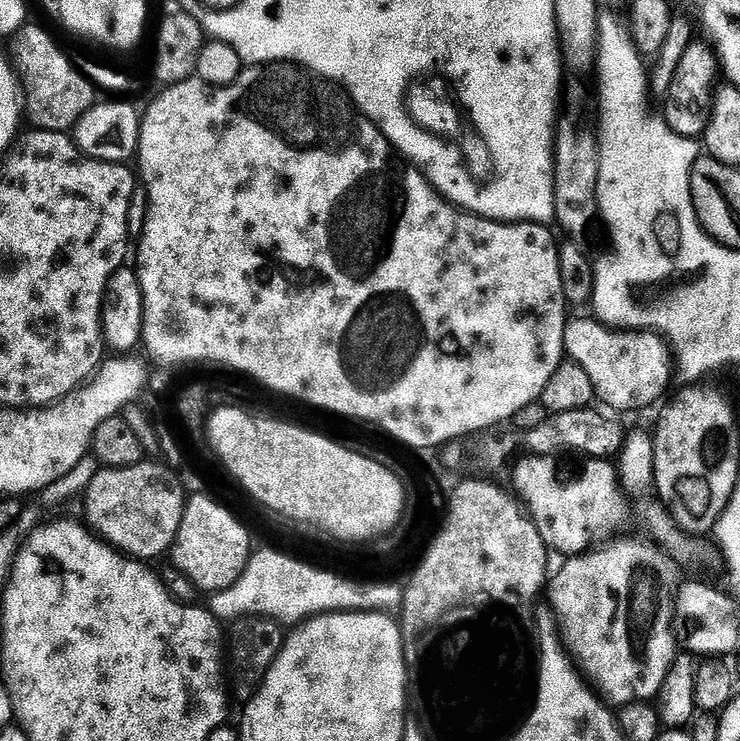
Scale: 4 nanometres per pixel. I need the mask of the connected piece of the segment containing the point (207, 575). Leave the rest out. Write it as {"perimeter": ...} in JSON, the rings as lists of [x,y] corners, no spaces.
{"perimeter":[[[196,494],[185,503],[182,526],[170,549],[170,564],[183,576],[190,578],[190,582],[194,582],[201,593],[219,594],[238,582],[253,551],[252,540],[247,530],[240,525],[239,518],[230,509],[223,508],[219,499],[208,503]]]}

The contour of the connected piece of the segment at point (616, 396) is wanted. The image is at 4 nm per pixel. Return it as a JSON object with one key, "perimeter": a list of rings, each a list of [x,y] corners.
{"perimeter":[[[595,318],[569,319],[563,333],[567,359],[586,370],[590,382],[594,382],[596,400],[605,409],[625,414],[665,399],[664,391],[672,380],[672,372],[674,376],[674,356],[663,335],[647,330],[617,330]]]}

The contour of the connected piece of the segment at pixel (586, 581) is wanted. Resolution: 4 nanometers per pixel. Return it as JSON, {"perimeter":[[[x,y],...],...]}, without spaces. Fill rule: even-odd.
{"perimeter":[[[618,540],[598,554],[588,552],[569,557],[548,584],[548,600],[555,612],[565,651],[570,653],[577,669],[600,699],[612,706],[633,704],[636,700],[651,701],[648,692],[656,697],[660,695],[656,684],[640,681],[640,668],[632,661],[632,652],[628,652],[624,606],[627,604],[628,580],[631,577],[629,572],[620,572],[620,568],[626,568],[626,559],[616,554],[624,550],[625,544],[625,541]]]}

